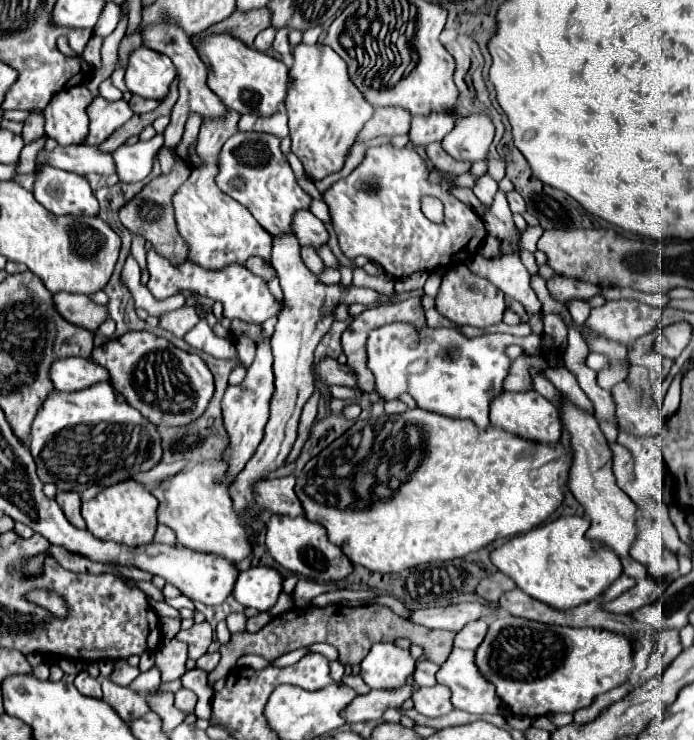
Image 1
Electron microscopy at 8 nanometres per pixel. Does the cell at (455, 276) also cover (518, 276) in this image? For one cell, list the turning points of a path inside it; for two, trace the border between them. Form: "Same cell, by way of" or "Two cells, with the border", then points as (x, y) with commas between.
Two cells, with the border (465, 264), (472, 273), (488, 279), (498, 289), (501, 289), (501, 292), (505, 293), (506, 299), (509, 301)

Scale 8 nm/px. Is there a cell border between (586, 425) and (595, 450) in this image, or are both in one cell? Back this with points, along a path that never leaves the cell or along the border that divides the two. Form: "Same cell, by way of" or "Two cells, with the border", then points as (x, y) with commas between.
Same cell, by way of (587, 438)

